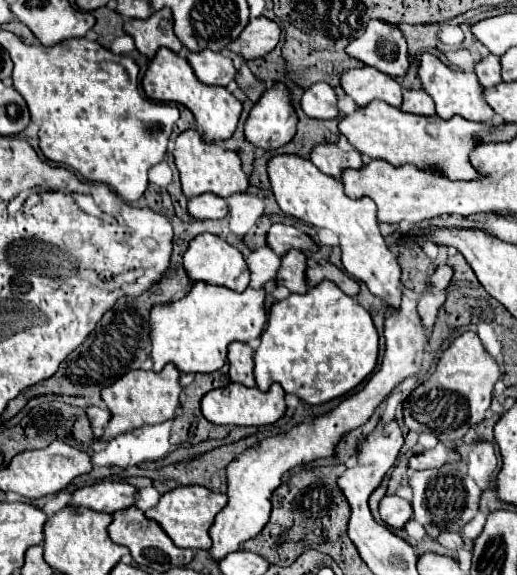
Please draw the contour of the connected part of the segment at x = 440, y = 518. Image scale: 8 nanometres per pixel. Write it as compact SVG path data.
M476 441L476 443L462 443L456 445L460 461L446 463L438 469L428 471L410 471L410 487L412 487L412 509L414 519L426 529L428 537L436 539L440 531L460 531L464 523L468 523L478 513L478 501L482 491L488 487L490 475L496 469L496 453L492 443Z

